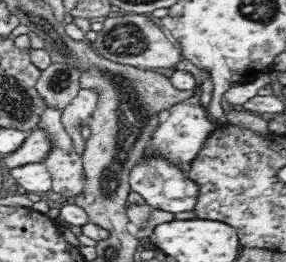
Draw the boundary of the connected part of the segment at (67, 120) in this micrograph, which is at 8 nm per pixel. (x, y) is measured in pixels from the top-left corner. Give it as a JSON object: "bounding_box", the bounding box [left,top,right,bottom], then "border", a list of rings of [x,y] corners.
{"bounding_box":[61,89,97,154],"border":[[[81,89],[67,108],[62,112],[61,121],[79,154],[83,154],[85,143],[81,139],[78,124],[85,122],[86,118],[95,110],[97,104],[97,93],[95,91]]]}

